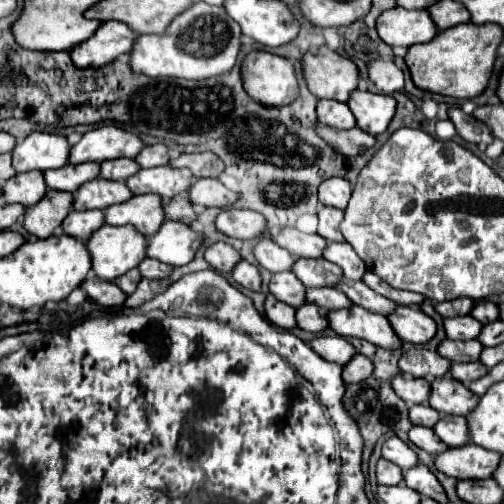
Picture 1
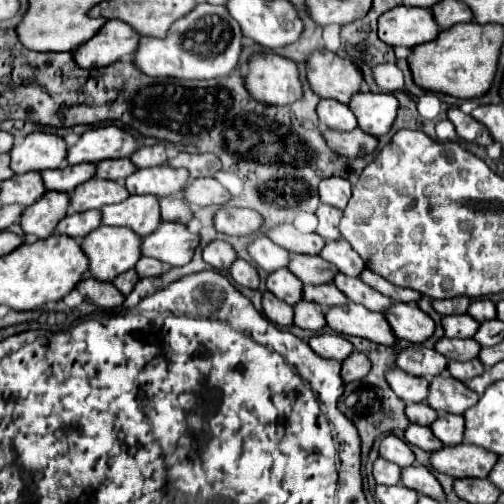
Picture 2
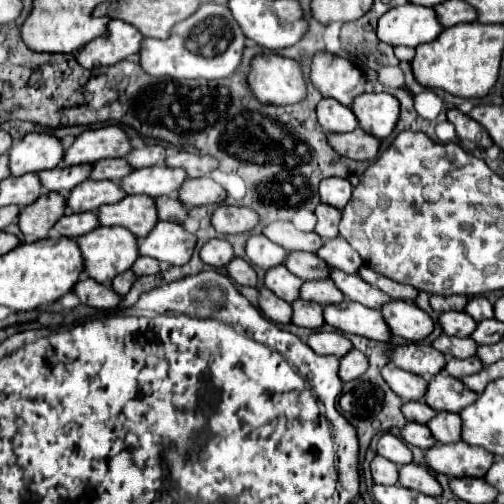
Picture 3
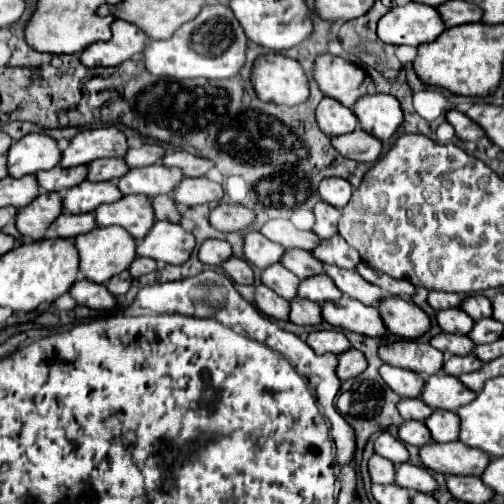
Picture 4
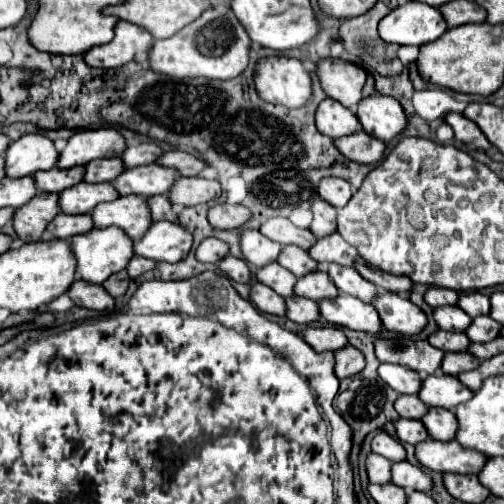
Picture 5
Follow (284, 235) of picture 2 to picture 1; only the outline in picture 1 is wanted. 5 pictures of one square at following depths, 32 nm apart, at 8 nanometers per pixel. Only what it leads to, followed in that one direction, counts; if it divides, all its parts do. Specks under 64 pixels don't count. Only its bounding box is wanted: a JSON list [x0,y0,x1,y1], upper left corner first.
[272,228,326,258]

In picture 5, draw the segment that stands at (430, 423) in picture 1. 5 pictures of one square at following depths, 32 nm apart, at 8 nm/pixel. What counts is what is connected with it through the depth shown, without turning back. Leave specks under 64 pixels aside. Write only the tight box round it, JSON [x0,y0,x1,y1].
[396,396,428,420]

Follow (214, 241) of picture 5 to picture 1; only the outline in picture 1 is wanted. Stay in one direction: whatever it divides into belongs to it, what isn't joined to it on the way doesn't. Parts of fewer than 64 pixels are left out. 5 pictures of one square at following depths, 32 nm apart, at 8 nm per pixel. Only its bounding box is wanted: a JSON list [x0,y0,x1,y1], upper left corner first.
[204,242,242,274]

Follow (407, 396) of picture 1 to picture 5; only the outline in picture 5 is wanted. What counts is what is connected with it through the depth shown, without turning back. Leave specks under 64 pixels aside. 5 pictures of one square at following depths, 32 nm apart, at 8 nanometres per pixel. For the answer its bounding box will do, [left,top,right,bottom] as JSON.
[378,364,422,394]

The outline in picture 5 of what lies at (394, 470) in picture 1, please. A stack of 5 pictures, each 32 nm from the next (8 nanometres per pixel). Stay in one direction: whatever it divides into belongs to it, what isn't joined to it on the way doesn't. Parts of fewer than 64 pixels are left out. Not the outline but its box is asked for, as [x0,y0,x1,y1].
[366,454,392,484]

